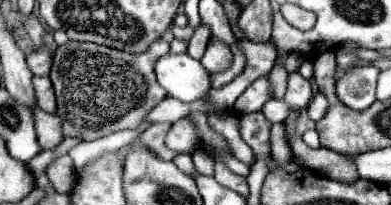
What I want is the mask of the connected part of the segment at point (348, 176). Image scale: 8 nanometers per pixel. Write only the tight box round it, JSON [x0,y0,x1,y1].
[285,110,359,182]

